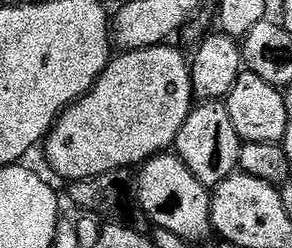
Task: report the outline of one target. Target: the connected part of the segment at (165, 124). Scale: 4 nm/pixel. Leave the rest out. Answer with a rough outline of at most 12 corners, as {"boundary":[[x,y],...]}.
{"boundary":[[175,44],[113,56],[43,142],[65,182],[171,150],[194,108]]}

